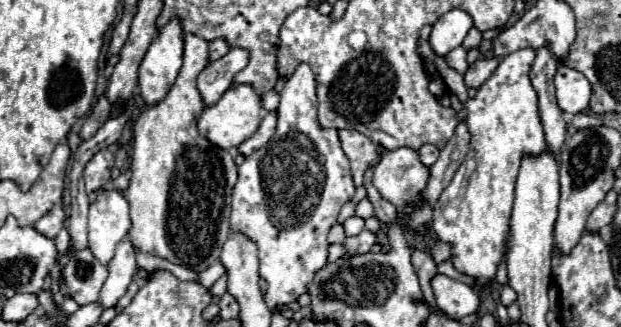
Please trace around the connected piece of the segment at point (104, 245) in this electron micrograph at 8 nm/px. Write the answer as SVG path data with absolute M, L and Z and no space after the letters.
M118 189L100 191L98 199L90 205L88 215L88 241L90 249L100 263L110 263L116 245L130 231L128 201Z

